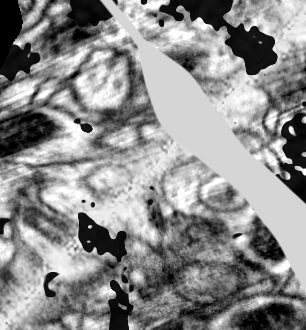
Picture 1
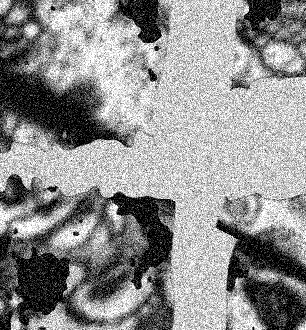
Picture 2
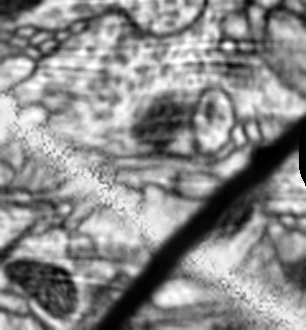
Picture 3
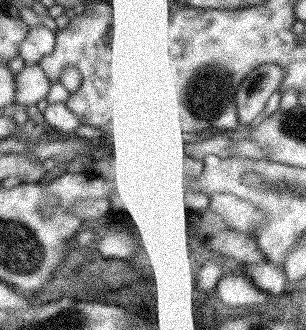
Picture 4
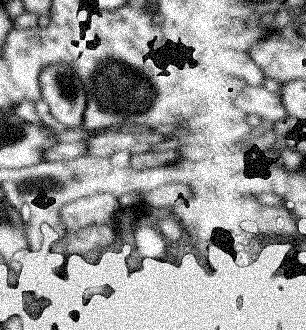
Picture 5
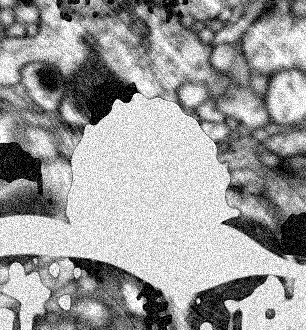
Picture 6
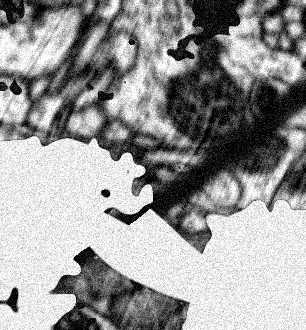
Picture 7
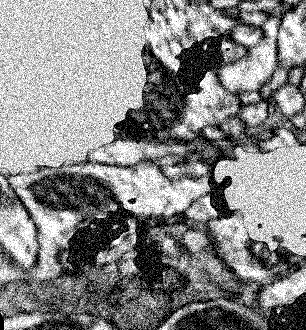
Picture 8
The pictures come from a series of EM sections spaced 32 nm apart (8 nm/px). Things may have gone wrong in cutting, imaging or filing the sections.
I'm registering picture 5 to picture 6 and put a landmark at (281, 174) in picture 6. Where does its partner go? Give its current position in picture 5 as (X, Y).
(305, 179)

